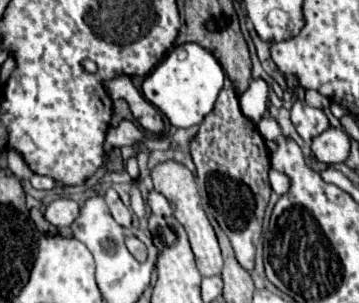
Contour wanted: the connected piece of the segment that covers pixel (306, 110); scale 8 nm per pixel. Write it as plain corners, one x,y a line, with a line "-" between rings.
296,101
292,105
290,115
292,115
292,123
294,123
298,135
306,143
310,143
314,137
318,137
320,133
324,133
330,127
328,117
324,115
324,111
316,109
316,107
310,107
304,101

